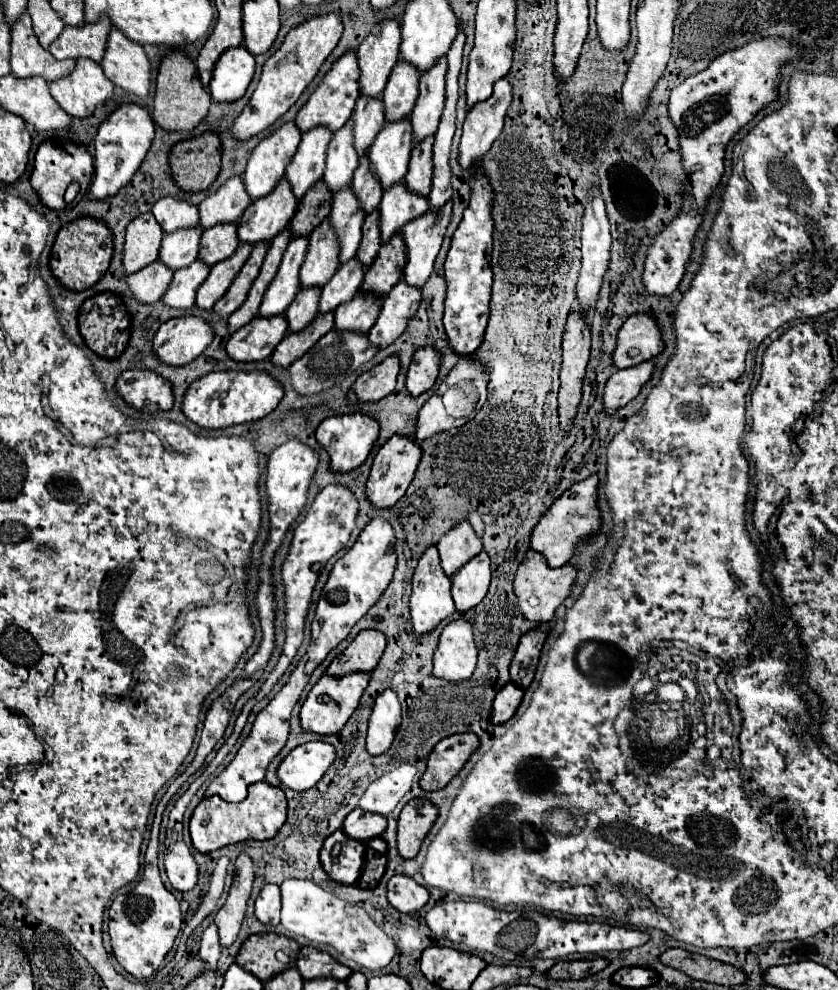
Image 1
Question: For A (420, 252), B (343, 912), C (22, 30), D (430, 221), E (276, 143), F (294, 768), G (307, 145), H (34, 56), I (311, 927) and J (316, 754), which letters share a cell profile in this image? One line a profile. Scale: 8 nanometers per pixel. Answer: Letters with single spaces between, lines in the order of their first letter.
A D
B I
C H
E
F J
G

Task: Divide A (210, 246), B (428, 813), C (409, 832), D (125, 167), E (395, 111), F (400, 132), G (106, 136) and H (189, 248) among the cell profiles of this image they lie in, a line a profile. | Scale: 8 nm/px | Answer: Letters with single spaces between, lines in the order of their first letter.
A
B C
D G
E
F
H

